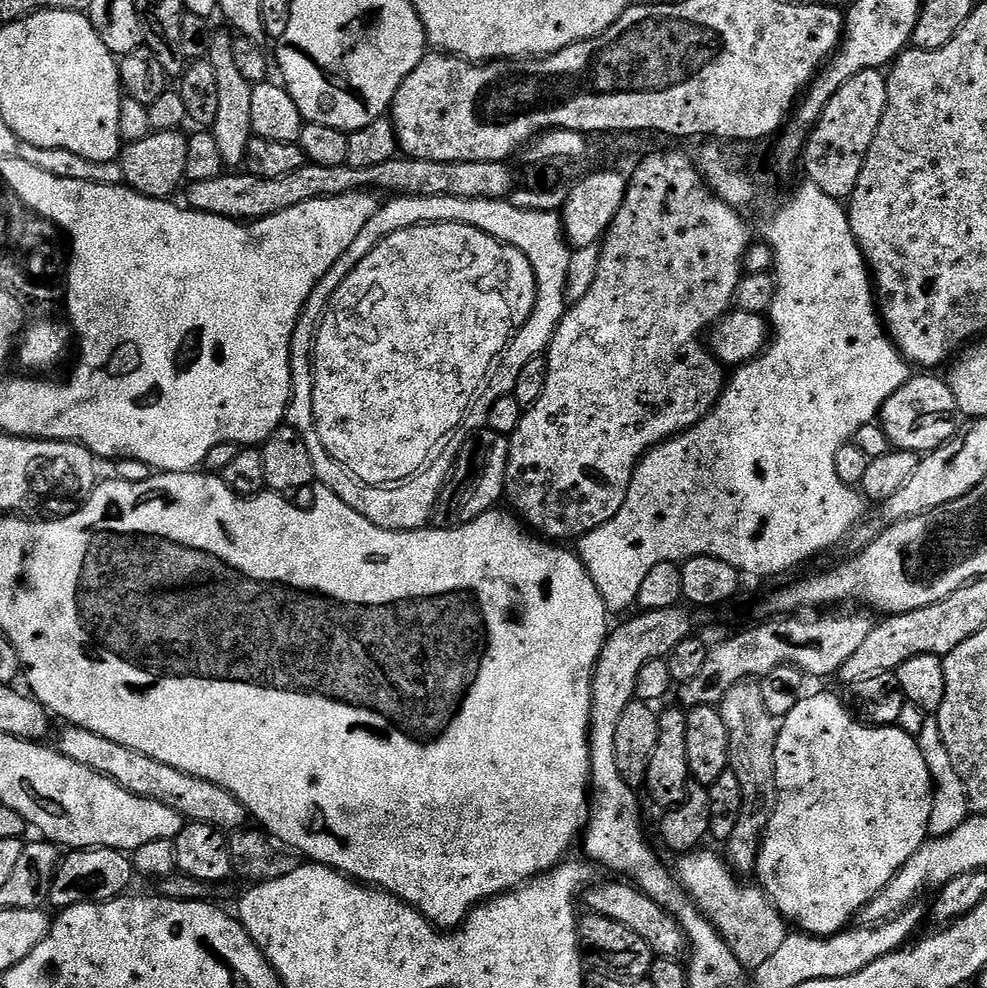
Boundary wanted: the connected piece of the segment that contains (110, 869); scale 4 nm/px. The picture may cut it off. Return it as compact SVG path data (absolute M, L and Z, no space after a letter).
M81 848L72 850L61 859L50 886L48 904L63 910L79 904L105 904L107 900L119 900L129 891L134 881L132 861L119 848Z

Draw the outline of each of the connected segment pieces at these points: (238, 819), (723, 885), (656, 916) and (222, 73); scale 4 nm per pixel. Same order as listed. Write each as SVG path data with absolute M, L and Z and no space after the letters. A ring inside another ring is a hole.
M64 726L61 729L58 743L61 754L82 766L90 766L90 770L98 774L109 776L118 782L118 786L130 790L130 794L162 802L162 806L170 806L188 822L209 824L211 828L221 830L240 830L245 827L246 813L242 802L238 802L234 794L222 790L222 786L194 778L182 770L174 770L174 766L166 766L166 762L146 758L146 754L138 754L138 750L118 746L118 742L110 742L110 738L102 738L85 728Z
M693 850L679 857L680 872L678 868L678 879L680 887L691 896L704 916L716 927L720 937L730 946L730 950L734 950L738 962L742 962L744 969L755 970L762 965L762 962L765 962L766 958L771 957L774 950L778 949L783 940L789 936L789 925L759 887L747 888L746 885L739 884L736 881L739 880L737 873L728 867L725 857L721 853L719 856L716 852L704 851Z
M628 882L616 883L620 884L597 883L591 890L585 891L582 900L583 903L588 903L587 911L597 916L614 918L614 922L622 922L622 926L634 930L634 934L638 934L646 942L646 946L650 946L653 957L661 960L680 960L689 949L688 939L680 923L639 888Z
M217 31L213 35L212 45L206 57L214 66L214 74L218 81L218 118L214 118L210 131L214 142L218 142L218 150L222 154L225 169L236 170L243 165L246 158L246 146L250 146L253 138L250 122L252 84L246 82L246 77L234 63L233 37L227 31L224 32Z

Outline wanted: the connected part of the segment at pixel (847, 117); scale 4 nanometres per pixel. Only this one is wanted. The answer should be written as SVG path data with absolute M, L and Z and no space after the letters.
M879 68L862 70L862 74L854 74L854 78L845 82L807 133L802 153L807 183L818 186L818 190L841 202L851 197L858 186L858 174L862 174L874 134L878 134L887 101L888 82Z

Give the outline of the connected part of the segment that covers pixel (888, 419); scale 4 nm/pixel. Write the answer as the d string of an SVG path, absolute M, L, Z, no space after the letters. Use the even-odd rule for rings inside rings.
M916 374L905 379L899 386L893 387L890 398L878 409L878 423L884 429L884 439L893 449L901 452L927 454L935 448L941 448L955 432L962 427L962 417L958 402L954 402L954 394L950 390L947 379L936 377L936 374Z

